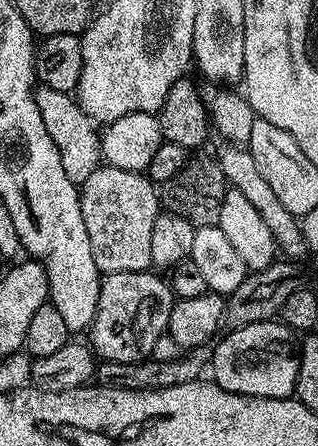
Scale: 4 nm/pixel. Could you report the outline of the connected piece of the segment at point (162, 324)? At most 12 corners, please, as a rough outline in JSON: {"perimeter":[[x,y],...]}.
{"perimeter":[[152,270],[111,273],[87,332],[107,363],[150,358],[175,294]]}

